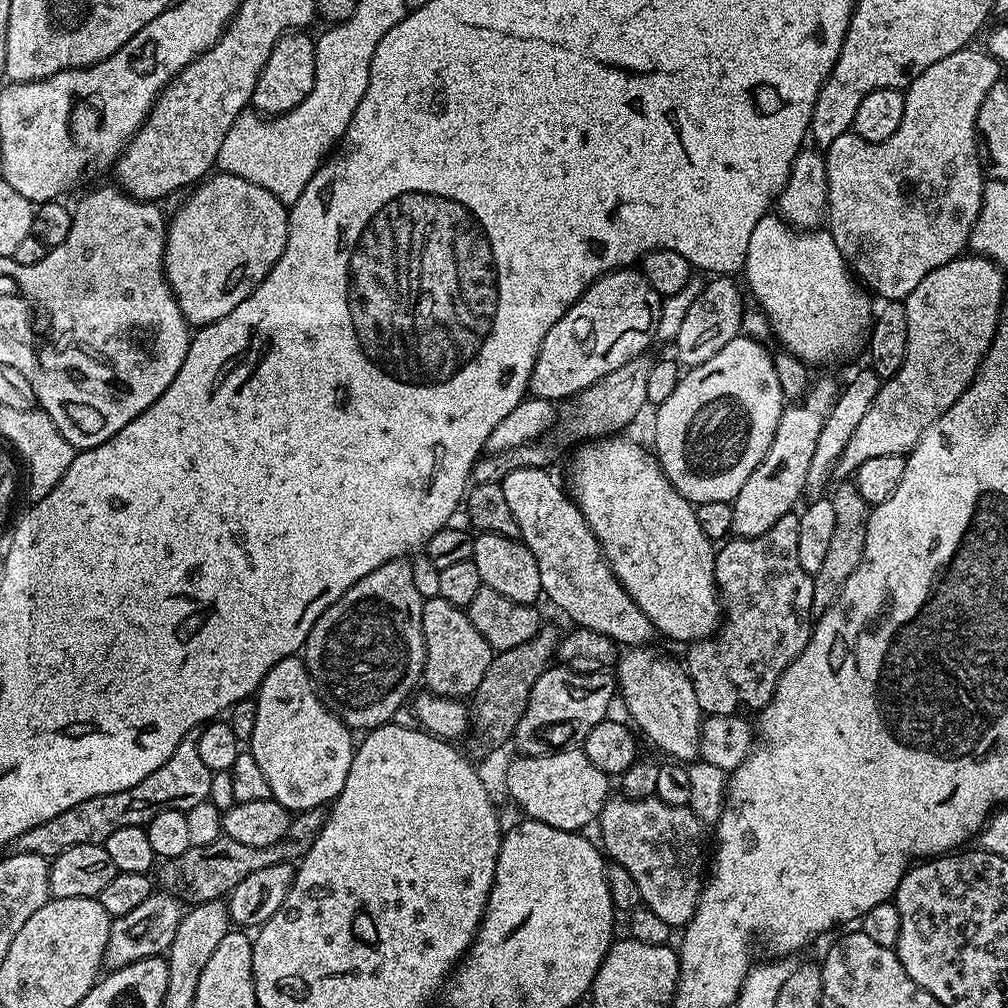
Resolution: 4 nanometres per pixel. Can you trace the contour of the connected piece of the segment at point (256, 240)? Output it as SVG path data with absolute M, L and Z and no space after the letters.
M217 171L201 180L185 196L188 197L185 198L184 205L173 216L171 213L166 224L168 237L164 240L164 273L168 279L168 284L172 287L172 292L176 295L176 301L185 320L188 321L189 325L203 326L226 318L226 314L230 314L230 310L234 310L234 306L238 306L238 302L245 300L264 281L268 271L278 262L278 258L282 258L282 250L286 246L286 234L288 233L288 208L277 196L270 194L270 190L266 190L246 178L238 178L234 174L222 171Z

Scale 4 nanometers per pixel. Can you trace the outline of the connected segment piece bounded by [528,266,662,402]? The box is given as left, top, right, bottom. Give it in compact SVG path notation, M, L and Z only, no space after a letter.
M635 267L618 268L593 280L578 302L550 326L528 380L531 395L563 402L631 359L645 355L654 344L661 303L654 286Z

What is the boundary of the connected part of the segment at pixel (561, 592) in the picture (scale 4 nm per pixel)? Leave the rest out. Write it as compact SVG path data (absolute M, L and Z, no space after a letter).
M522 468L506 474L500 486L510 511L520 531L519 539L534 554L541 575L543 595L556 608L561 608L573 621L573 625L590 630L598 630L598 634L606 634L620 646L644 646L654 636L650 618L642 614L642 610L630 598L630 594L618 582L608 561L604 559L604 551L600 549L594 530L586 522L580 508L567 491L560 489L560 484L551 476L548 468Z

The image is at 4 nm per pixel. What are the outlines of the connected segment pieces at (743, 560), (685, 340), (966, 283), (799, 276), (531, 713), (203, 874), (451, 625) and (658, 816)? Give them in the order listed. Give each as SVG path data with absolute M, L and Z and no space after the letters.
M790 511L782 514L766 534L745 540L728 538L716 548L716 586L722 605L722 623L711 638L689 643L686 659L686 671L705 717L735 716L748 710L744 708L766 707L790 662L806 650L814 627L814 586L813 573L802 570L802 562L798 562L799 531L799 515Z
M720 274L709 280L712 281L709 284L705 283L700 289L698 298L694 298L674 341L675 359L685 369L696 368L702 362L706 362L706 358L714 358L714 354L718 354L718 350L722 350L722 346L726 346L726 342L741 335L740 323L746 307L745 293L742 288L742 293L740 293L739 286L732 281L735 279L729 278L727 275Z
M961 254L946 262L946 266L930 270L910 290L902 302L908 327L902 370L881 383L870 410L858 422L850 442L846 442L846 450L842 450L842 458L836 463L837 481L847 481L870 458L911 452L928 427L958 402L975 378L1000 324L1000 313L1005 307L1004 276L1005 269L993 260Z
M766 215L760 219L758 226L754 226L754 234L750 234L750 250L746 254L742 276L748 279L747 291L750 294L752 291L755 303L768 316L771 335L776 335L788 347L785 349L805 364L832 364L843 356L854 355L859 348L861 351L866 340L865 333L872 326L874 304L868 301L869 293L858 283L831 232L801 230L792 227L779 215Z
M549 666L534 682L534 690L530 690L528 709L516 727L514 744L520 747L519 751L525 756L544 756L548 752L558 752L562 748L583 745L586 734L598 726L609 715L608 707L612 704L612 695L618 692L618 684L612 672L574 672L568 666Z
M311 808L305 812L295 813L292 825L270 846L242 846L242 842L234 842L234 838L221 835L210 846L192 846L174 861L176 880L189 892L196 902L218 900L227 897L229 892L242 882L242 878L250 878L258 870L266 870L266 866L275 864L295 865L314 846L314 838L324 825L326 812L324 808Z
M440 595L429 596L422 606L422 634L424 635L424 675L422 684L435 696L468 698L478 690L478 682L486 675L486 666L490 666L494 655L492 647L474 630L474 622L470 622L465 609L446 602Z
M617 794L604 803L598 817L599 828L603 851L613 863L629 871L638 885L643 905L673 930L687 926L694 918L700 892L706 883L705 829L692 809L670 806L656 797L630 799Z

